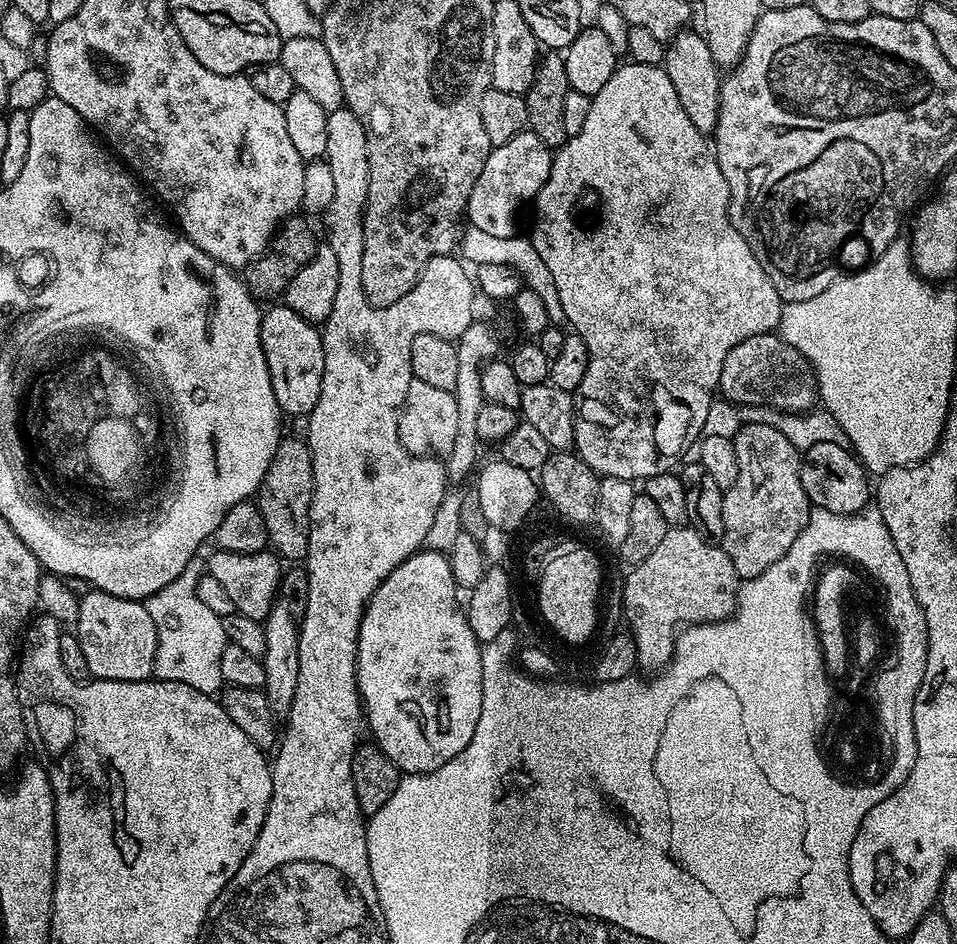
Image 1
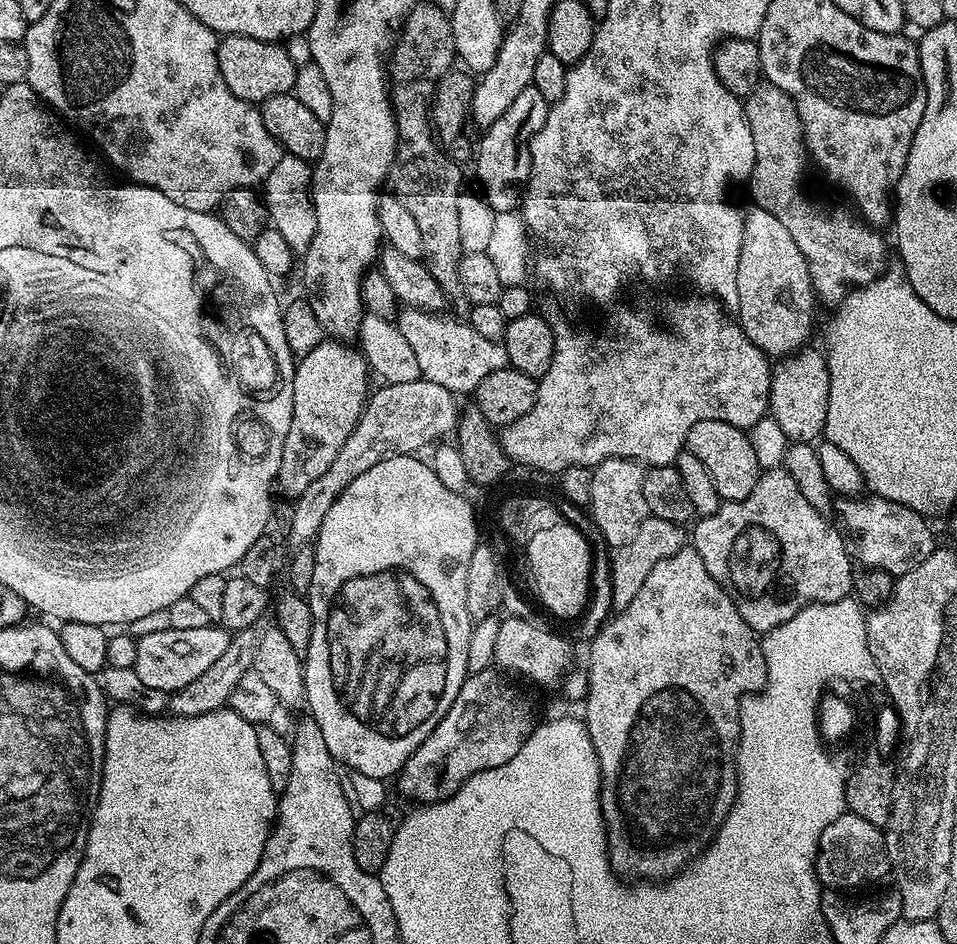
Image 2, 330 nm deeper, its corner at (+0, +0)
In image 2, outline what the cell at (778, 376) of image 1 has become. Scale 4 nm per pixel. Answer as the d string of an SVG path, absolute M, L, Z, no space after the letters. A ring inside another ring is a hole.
M804 348L785 357L777 363L773 369L771 380L771 402L769 404L769 415L778 422L780 429L791 443L812 444L815 443L824 432L826 420L826 406L829 405L829 368L825 355Z

